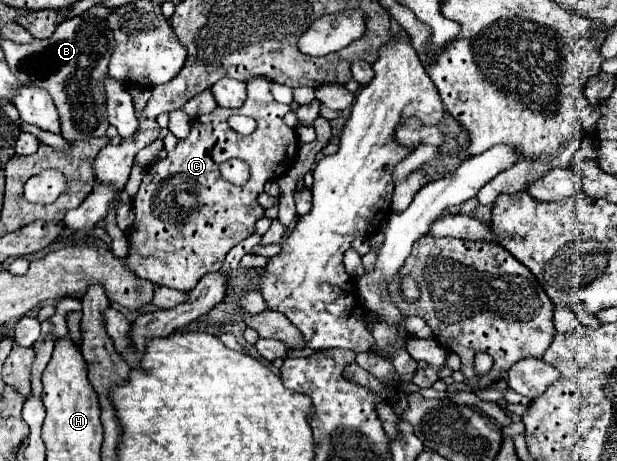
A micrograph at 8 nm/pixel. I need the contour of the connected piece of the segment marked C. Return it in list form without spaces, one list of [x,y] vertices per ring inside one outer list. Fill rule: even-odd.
[[[251,77],[247,81],[247,99],[241,107],[237,109],[217,107],[213,113],[197,117],[191,123],[191,133],[185,139],[177,141],[175,151],[171,151],[165,159],[145,169],[143,183],[133,199],[135,221],[127,231],[129,241],[127,265],[137,277],[147,279],[157,287],[163,285],[187,293],[199,283],[203,275],[219,271],[229,249],[247,239],[255,231],[255,221],[263,215],[263,207],[257,203],[257,195],[263,191],[265,181],[285,175],[297,161],[299,145],[295,131],[283,123],[283,117],[289,111],[291,111],[289,105],[277,103],[273,99],[271,81],[267,81],[265,77]],[[235,113],[253,117],[257,121],[257,127],[251,135],[239,135],[227,125],[229,115]],[[227,159],[241,159],[249,165],[251,177],[245,185],[233,185],[221,175],[219,165],[225,163]]]

